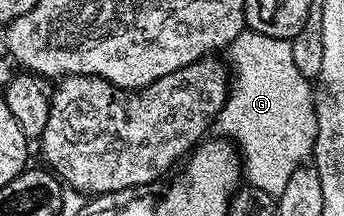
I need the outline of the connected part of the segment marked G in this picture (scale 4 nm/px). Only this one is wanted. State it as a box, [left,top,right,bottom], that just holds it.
[218,30,316,198]

